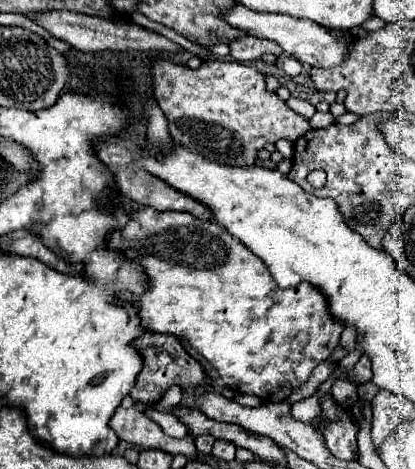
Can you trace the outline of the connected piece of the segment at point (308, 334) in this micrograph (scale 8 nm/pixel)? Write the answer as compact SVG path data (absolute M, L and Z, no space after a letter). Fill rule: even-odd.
M144 207L130 215L130 223L108 237L108 247L142 263L150 277L150 289L142 297L124 293L140 307L142 325L156 333L186 337L220 373L224 383L238 391L258 395L264 403L284 401L294 389L302 387L310 371L332 355L344 331L342 321L334 321L326 295L312 283L282 289L274 283L264 261L260 261L242 241L232 237L222 225L202 221L192 213L156 211Z

